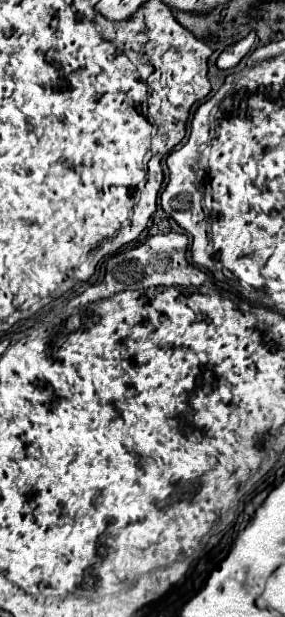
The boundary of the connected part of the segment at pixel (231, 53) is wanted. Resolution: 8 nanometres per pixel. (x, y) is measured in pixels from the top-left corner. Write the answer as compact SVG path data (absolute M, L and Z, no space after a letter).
M249 33L247 39L229 45L229 47L217 57L217 67L219 67L221 71L225 71L225 69L233 69L233 67L247 55L247 51L251 49L253 43L255 43L255 33Z

